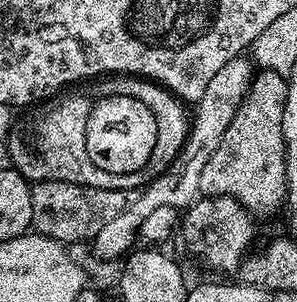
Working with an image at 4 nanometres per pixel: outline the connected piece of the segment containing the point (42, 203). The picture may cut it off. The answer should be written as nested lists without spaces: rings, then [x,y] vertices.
[[[53,180],[32,182],[31,196],[33,197],[32,228],[47,239],[55,239],[64,245],[79,243],[82,239],[94,240],[95,234],[108,221],[113,221],[117,213],[127,208],[129,202],[129,195],[126,191],[85,188],[81,185]]]

